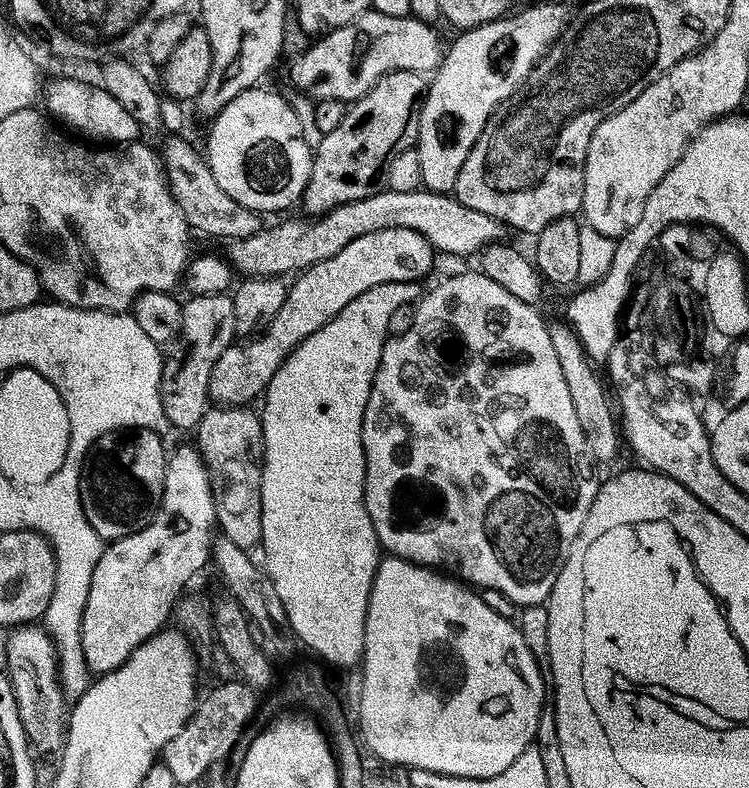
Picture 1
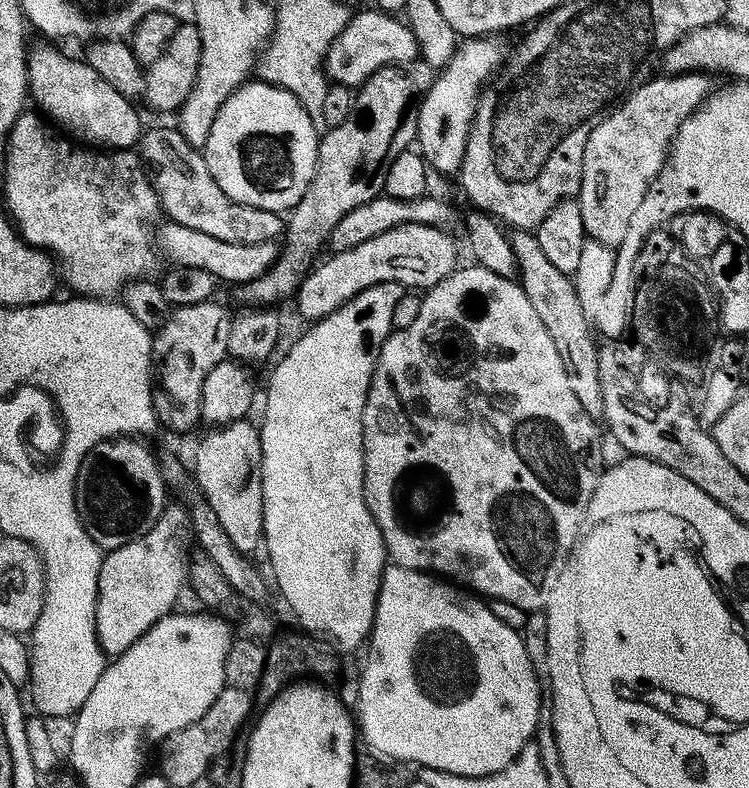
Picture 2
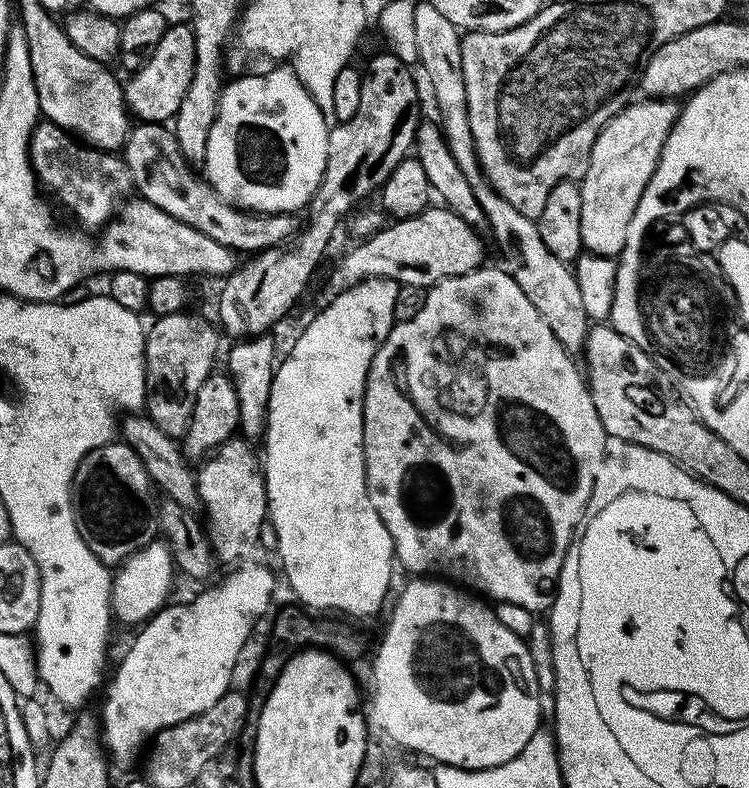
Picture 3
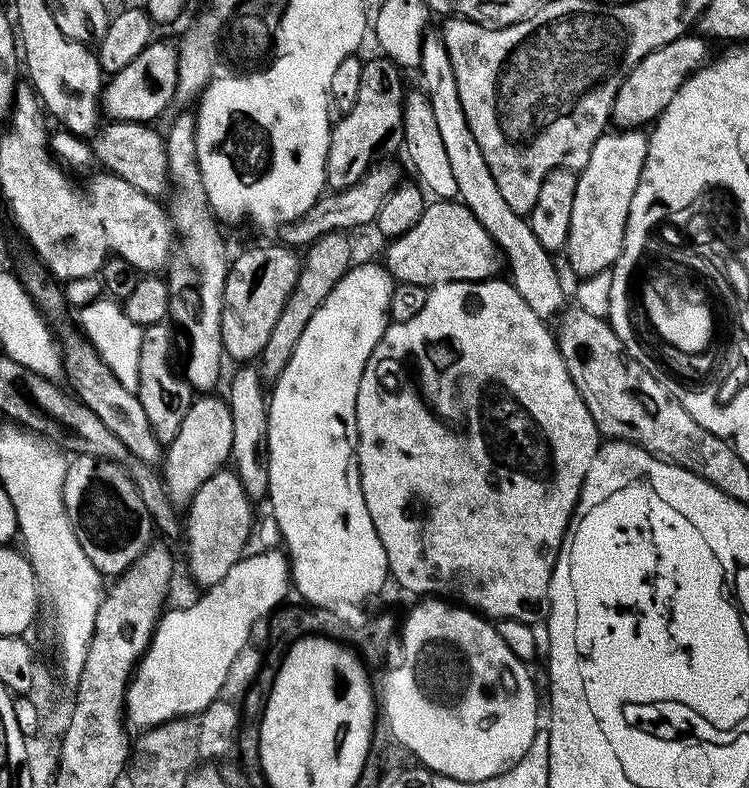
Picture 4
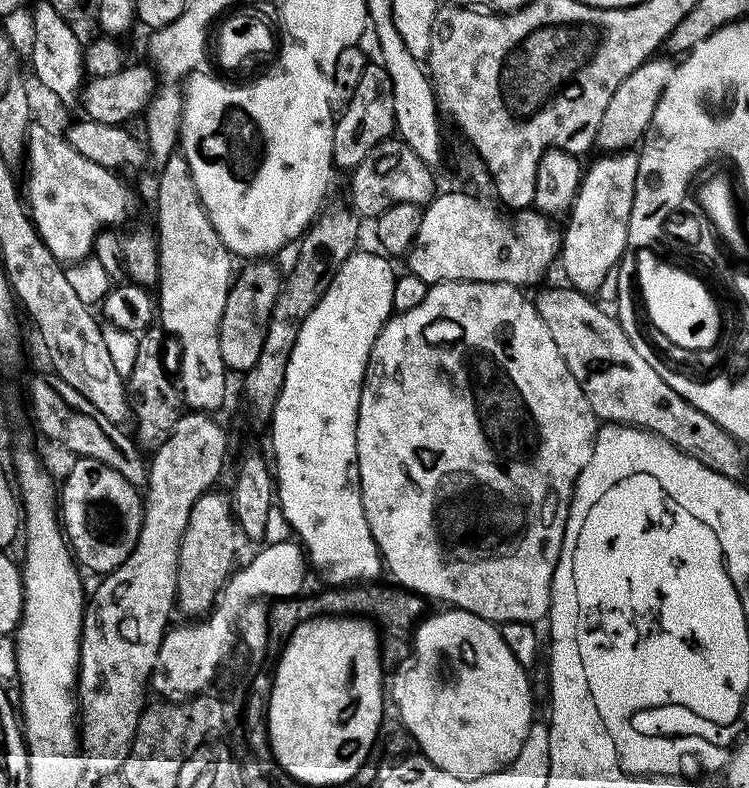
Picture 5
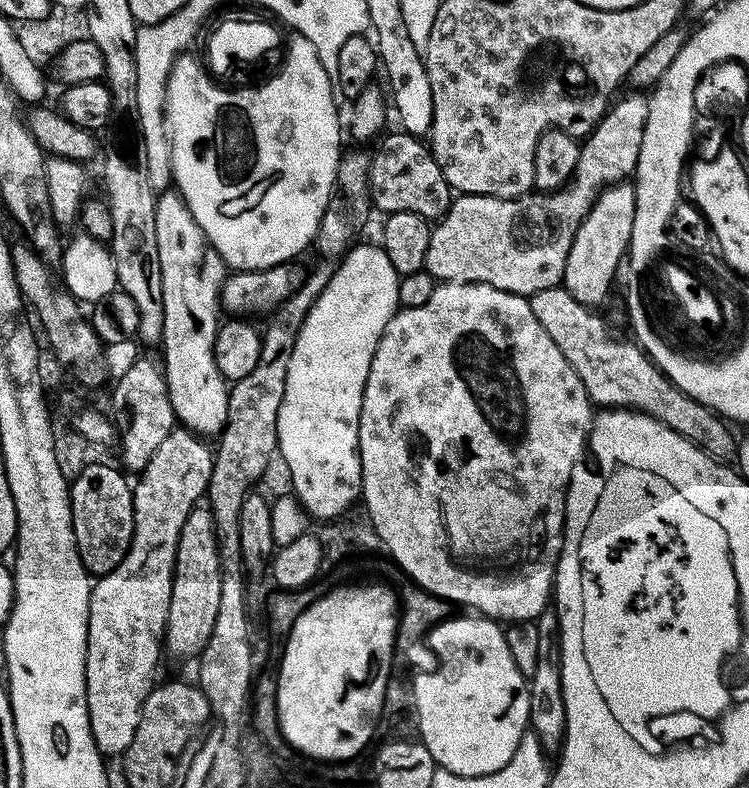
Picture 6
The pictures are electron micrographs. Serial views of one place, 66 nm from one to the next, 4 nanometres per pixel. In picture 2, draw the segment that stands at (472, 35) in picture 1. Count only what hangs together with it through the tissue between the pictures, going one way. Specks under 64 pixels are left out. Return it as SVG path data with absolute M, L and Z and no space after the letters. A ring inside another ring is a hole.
M492 34L465 39L457 47L448 65L437 75L440 77L429 86L428 93L423 93L416 140L424 163L433 173L459 173L481 91L506 63L506 48L504 52L504 44L500 40L503 39Z

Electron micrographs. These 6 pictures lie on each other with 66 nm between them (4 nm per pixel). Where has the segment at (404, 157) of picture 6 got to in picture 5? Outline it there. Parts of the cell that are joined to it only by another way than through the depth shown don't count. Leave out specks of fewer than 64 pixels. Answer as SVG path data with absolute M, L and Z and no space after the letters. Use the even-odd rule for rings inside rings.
M389 138L362 158L362 162L356 168L351 169L352 181L348 184L348 196L350 207L361 218L375 218L384 213L390 206L395 204L419 204L427 205L433 196L437 195L436 180L432 177L433 169L410 146L405 140Z

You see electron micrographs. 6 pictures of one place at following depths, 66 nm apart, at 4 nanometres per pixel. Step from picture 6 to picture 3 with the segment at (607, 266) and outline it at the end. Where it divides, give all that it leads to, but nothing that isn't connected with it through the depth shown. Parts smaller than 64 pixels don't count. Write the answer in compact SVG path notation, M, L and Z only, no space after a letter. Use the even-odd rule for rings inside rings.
M644 98L641 104L629 103L621 108L620 113L610 118L606 126L596 135L596 141L590 154L590 162L583 180L579 181L582 194L581 234L583 247L593 256L619 257L626 246L626 230L630 218L634 218L634 210L638 210L638 202L642 198L642 190L646 190L646 182L656 169L660 150L668 137L678 115L678 108L668 98Z

